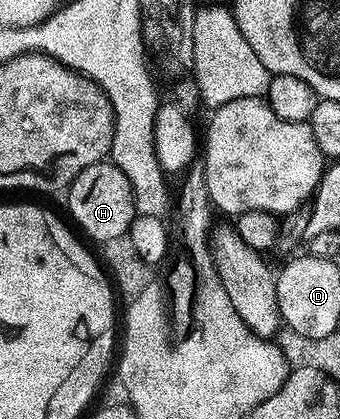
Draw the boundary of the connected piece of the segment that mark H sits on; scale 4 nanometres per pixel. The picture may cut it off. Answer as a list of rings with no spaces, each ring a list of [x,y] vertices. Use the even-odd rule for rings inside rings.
[[[100,162],[93,166],[85,166],[85,170],[81,170],[77,178],[73,178],[65,195],[67,195],[67,208],[75,219],[74,227],[88,241],[97,240],[100,245],[103,245],[111,238],[130,233],[131,224],[137,215],[135,199],[129,178],[125,178],[125,174],[116,164]]]

